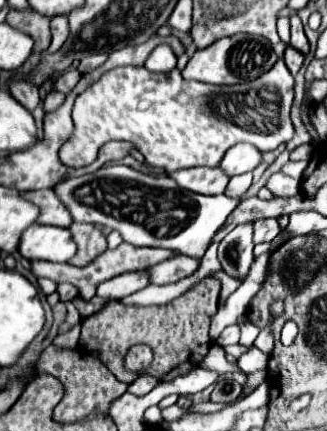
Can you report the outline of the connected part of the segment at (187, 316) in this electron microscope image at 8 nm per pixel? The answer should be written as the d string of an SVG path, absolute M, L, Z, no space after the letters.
M206 277L198 281L190 291L166 305L138 307L124 305L120 301L108 301L98 313L82 321L80 345L98 355L118 381L130 385L136 377L132 377L132 373L124 369L122 359L128 347L132 347L134 343L146 343L154 353L154 361L148 367L148 375L156 377L158 381L172 381L177 376L200 367L202 359L206 357L212 345L208 333L210 319L218 311L219 296L220 281Z

